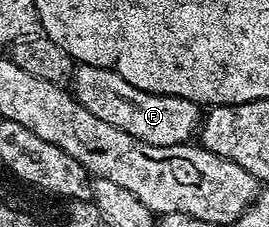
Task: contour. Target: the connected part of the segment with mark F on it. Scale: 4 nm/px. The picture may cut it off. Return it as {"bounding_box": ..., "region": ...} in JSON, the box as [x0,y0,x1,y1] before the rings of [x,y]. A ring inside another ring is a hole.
{"bounding_box":[73,64,201,146],"region":[[[79,64],[73,72],[74,84],[73,95],[81,102],[81,106],[85,106],[85,110],[117,126],[117,130],[125,130],[125,134],[133,134],[133,138],[149,142],[149,146],[186,144],[201,127],[200,105],[189,98],[137,90],[137,86],[129,86],[121,74],[108,68]]]}

